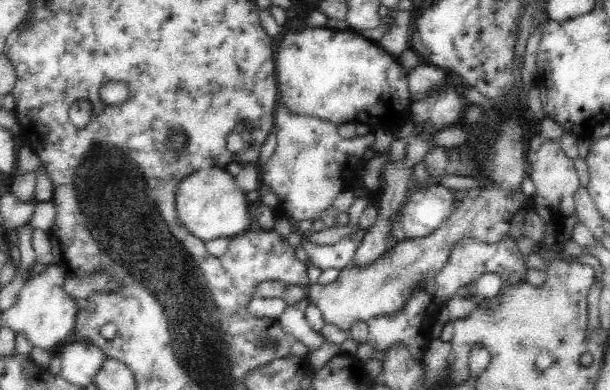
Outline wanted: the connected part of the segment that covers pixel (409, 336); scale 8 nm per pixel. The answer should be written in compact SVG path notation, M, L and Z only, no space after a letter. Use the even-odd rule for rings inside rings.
M416 288L414 294L406 300L402 310L390 316L374 317L367 321L368 344L371 344L376 351L385 351L392 344L402 342L416 359L426 358L424 356L427 352L426 347L433 339L431 328L437 321L437 312L440 307L434 293Z

